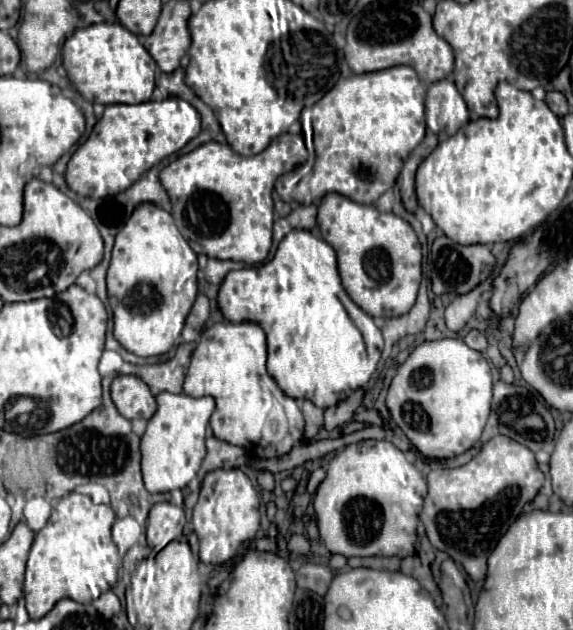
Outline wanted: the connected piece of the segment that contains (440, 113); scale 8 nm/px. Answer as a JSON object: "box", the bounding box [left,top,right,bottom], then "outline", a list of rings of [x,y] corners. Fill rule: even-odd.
{"box":[425,80,469,140],"outline":[[[441,80],[429,86],[425,98],[427,128],[441,140],[453,136],[469,122],[469,110],[453,80]]]}

